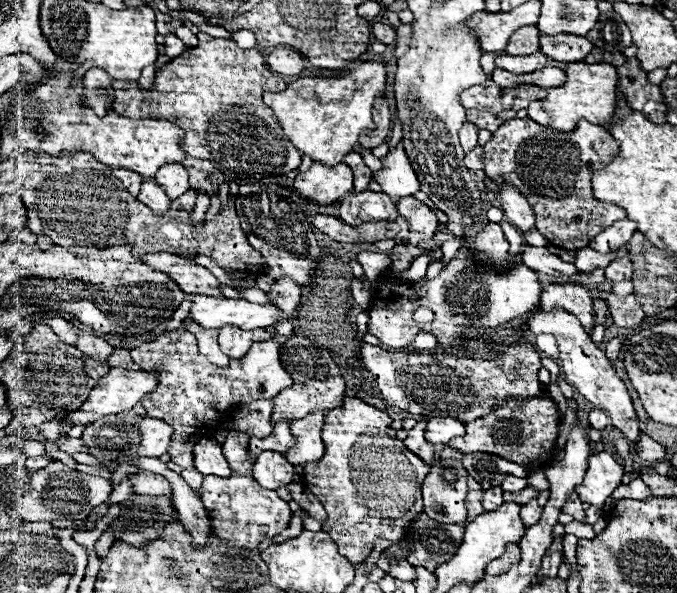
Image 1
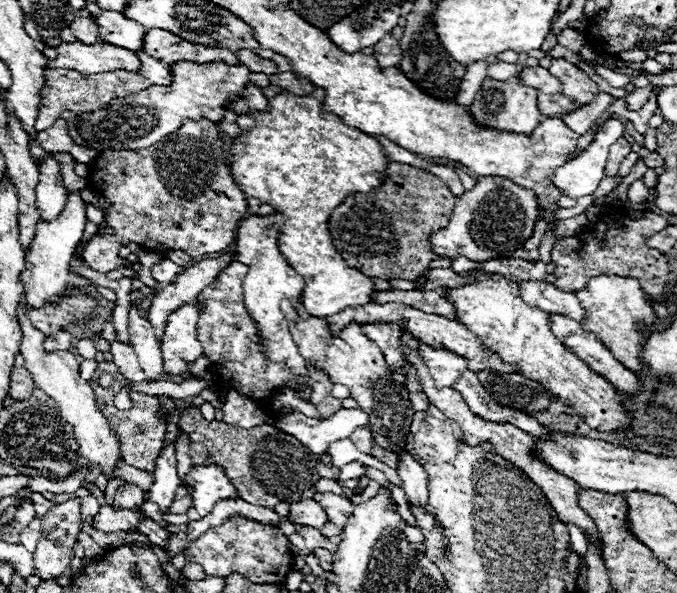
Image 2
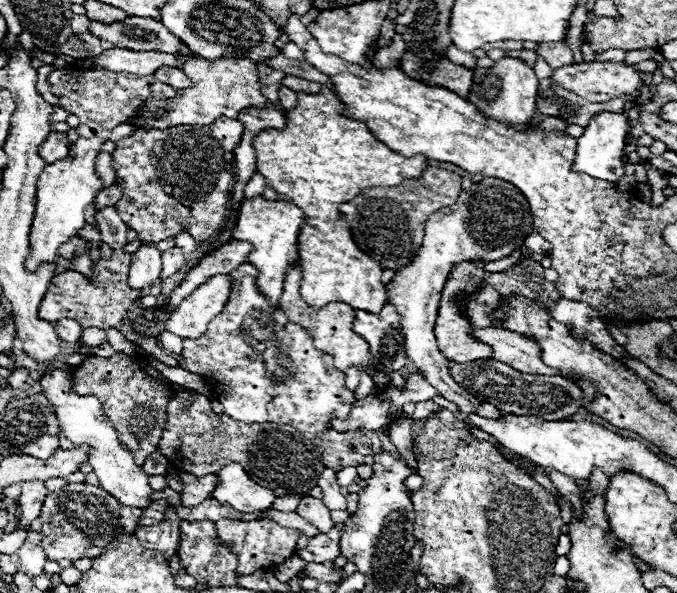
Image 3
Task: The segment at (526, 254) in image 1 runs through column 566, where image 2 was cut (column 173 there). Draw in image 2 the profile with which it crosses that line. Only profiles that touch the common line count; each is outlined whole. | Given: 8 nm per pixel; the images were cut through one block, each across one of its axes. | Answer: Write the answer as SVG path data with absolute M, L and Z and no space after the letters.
M164 258L164 260L160 260L158 264L154 264L152 266L152 276L154 276L154 280L158 280L158 282L162 282L162 284L170 284L174 278L176 278L176 274L180 272L180 266L176 266L172 260L168 260L168 258Z

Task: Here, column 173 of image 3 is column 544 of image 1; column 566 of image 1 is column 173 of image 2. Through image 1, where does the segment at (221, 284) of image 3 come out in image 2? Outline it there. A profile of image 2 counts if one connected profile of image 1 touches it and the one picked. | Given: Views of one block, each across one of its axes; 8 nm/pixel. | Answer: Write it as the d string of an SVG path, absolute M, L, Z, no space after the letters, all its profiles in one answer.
M196 302L186 304L168 316L160 348L164 358L164 374L170 380L182 380L188 372L188 364L202 356L202 346L196 340L198 316L200 312Z

